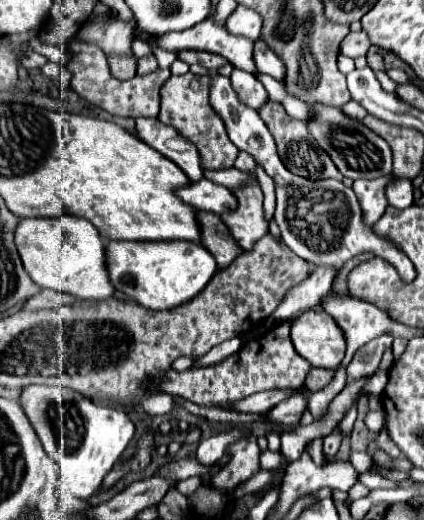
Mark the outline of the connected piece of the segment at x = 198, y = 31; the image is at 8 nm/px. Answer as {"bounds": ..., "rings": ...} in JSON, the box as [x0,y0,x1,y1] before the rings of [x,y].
{"bounds":[157,18,257,74],"rings":[[[211,18],[193,26],[191,30],[169,32],[157,38],[159,46],[167,52],[177,50],[205,50],[227,58],[235,68],[245,70],[249,74],[257,74],[257,66],[253,62],[253,42],[241,36],[233,36],[225,30],[225,26],[215,24]]]}

